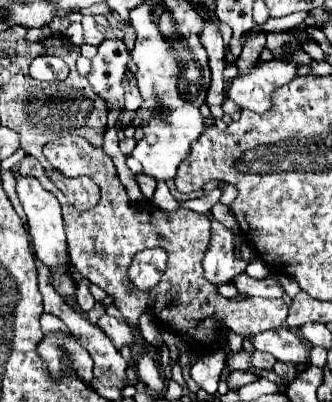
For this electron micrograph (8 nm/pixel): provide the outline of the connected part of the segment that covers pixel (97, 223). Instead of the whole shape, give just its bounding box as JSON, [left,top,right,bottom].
[43,135,289,351]

